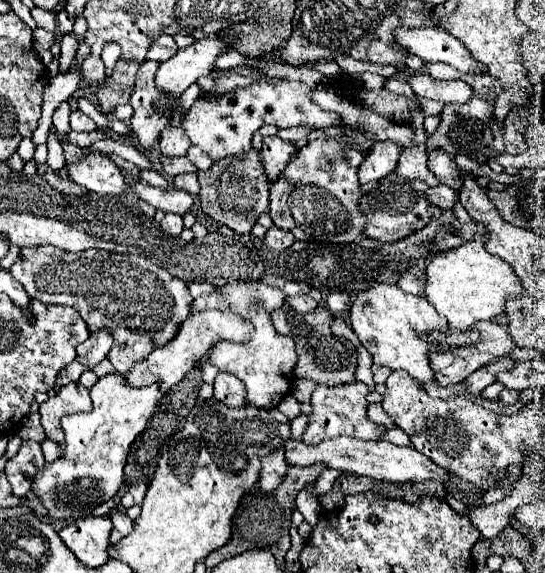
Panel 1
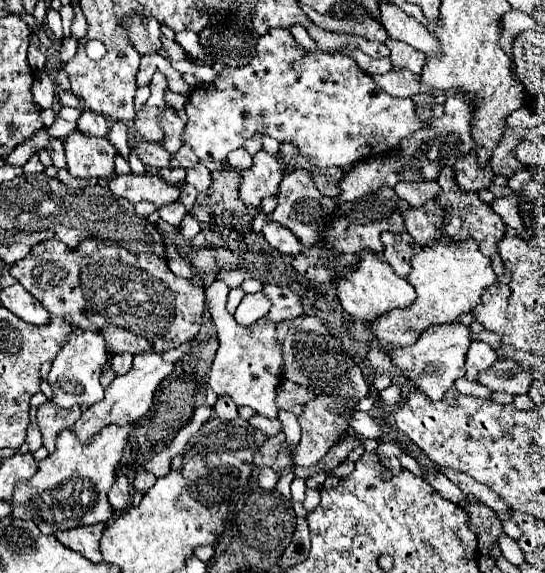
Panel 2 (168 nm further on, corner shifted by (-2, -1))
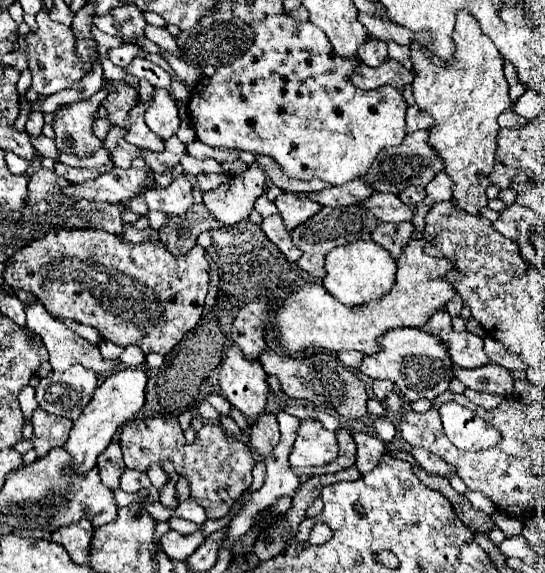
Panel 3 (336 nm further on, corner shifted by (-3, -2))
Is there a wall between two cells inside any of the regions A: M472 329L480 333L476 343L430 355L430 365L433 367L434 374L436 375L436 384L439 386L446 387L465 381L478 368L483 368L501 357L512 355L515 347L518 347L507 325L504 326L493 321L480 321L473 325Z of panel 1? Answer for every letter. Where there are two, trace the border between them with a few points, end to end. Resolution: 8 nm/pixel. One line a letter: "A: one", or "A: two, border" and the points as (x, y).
A: one

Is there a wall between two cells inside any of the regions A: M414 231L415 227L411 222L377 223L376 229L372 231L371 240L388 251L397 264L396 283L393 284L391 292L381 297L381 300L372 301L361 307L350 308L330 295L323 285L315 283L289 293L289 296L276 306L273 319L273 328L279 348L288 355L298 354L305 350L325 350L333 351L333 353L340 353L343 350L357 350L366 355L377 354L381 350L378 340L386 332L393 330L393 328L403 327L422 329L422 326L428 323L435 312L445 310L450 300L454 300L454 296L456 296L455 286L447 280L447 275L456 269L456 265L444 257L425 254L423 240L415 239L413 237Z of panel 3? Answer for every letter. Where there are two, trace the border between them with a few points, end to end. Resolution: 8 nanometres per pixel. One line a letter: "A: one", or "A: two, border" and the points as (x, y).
A: two, border (414, 238), (403, 248), (395, 261)

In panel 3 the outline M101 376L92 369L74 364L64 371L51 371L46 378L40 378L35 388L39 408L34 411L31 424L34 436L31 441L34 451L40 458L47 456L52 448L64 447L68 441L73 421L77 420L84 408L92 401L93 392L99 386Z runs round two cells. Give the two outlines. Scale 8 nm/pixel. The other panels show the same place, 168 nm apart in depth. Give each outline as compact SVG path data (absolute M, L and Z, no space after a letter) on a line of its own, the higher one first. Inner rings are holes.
M80 364L64 371L52 370L46 378L40 378L35 388L36 401L45 412L75 421L92 401L100 380L101 376Z
M40 407L34 411L31 422L34 427L31 444L40 458L47 456L52 448L64 447L73 426L73 420L52 415Z

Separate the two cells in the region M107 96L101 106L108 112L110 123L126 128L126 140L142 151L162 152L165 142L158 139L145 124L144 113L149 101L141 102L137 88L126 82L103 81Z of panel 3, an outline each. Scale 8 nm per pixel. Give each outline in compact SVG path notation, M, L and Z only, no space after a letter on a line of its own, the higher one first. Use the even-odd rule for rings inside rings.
M103 81L107 96L101 106L108 112L110 123L117 127L129 129L129 113L139 102L137 88L126 82Z
M137 102L129 113L129 129L126 140L129 144L137 146L142 151L162 152L165 150L165 142L158 139L145 124L144 113L149 106L147 102Z

